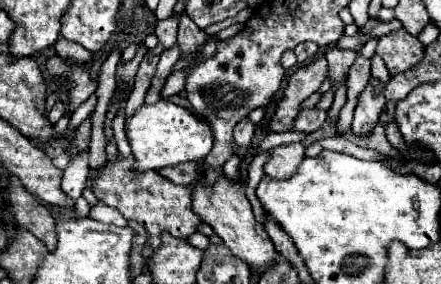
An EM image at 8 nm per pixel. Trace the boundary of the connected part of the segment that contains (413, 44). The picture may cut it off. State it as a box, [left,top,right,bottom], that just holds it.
[382,30,424,76]

